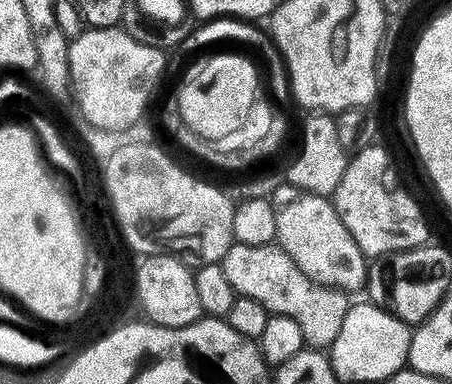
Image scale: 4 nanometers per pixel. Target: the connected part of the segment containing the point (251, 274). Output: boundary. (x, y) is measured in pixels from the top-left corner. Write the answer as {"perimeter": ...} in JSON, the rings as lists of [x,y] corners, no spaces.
{"perimeter":[[[235,241],[220,264],[227,281],[231,281],[231,289],[235,289],[238,295],[259,301],[270,315],[291,317],[291,321],[299,325],[306,347],[328,349],[335,337],[339,337],[343,317],[347,317],[351,306],[350,296],[338,287],[325,287],[311,281],[311,277],[307,277],[307,273],[303,273],[303,269],[299,269],[299,265],[295,265],[292,257],[276,242],[243,245]]]}

